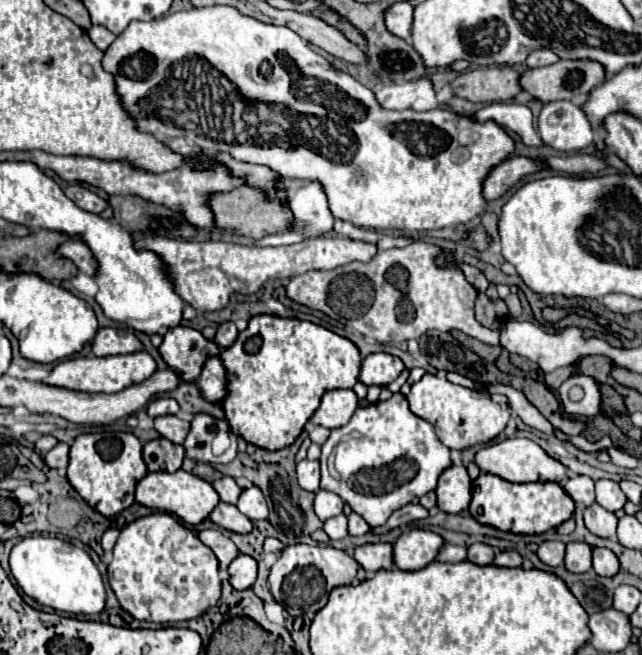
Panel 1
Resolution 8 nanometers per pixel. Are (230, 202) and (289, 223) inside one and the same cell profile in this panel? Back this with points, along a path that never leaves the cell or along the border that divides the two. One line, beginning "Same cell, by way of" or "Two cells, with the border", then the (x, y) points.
Same cell, by way of (259, 217)

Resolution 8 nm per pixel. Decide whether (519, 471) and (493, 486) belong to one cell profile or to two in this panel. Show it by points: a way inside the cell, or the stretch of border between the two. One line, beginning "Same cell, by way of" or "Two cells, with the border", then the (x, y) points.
Two cells, with the border (481, 472), (493, 473), (493, 475), (498, 475), (507, 481), (511, 481), (511, 483), (551, 482), (559, 484), (564, 488)

